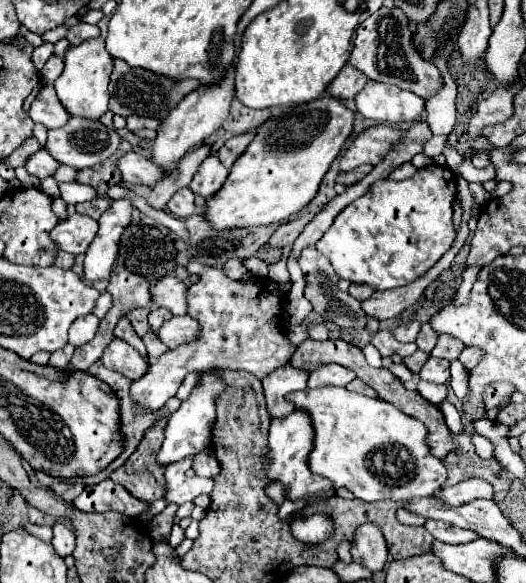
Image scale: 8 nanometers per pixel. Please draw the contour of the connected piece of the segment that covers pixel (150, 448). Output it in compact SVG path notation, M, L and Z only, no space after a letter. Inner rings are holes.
M165 421L153 425L145 433L137 451L127 459L127 463L119 467L115 473L111 473L113 483L123 485L133 497L145 503L153 503L155 499L161 499L165 493L165 469L155 463L155 455L163 439L163 429Z

